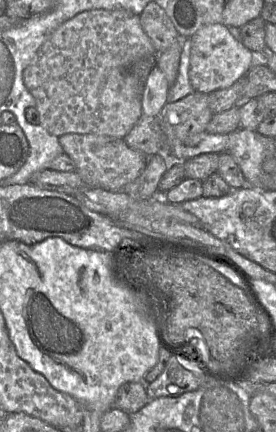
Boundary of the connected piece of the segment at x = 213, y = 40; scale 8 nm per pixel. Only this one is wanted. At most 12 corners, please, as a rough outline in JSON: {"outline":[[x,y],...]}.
{"outline":[[223,22],[192,37],[194,91],[231,87],[255,54]]}

